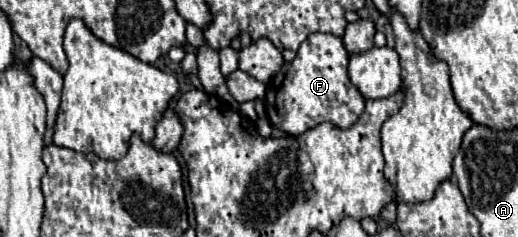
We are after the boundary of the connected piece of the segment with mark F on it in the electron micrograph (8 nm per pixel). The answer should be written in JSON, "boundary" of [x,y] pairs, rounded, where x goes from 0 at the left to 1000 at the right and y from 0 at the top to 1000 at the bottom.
{"boundary":[[[610,135],[598,143],[575,203],[571,245],[548,270],[544,295],[517,346],[514,481],[529,540],[560,574],[575,574],[618,515],[637,515],[653,540],[676,540],[703,473],[703,414],[672,329],[672,219],[658,156]]]}

